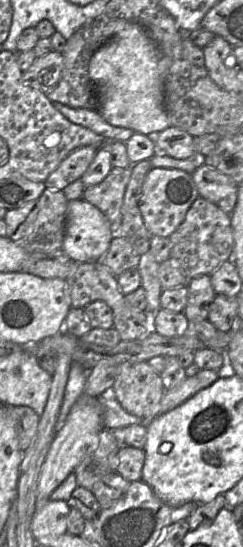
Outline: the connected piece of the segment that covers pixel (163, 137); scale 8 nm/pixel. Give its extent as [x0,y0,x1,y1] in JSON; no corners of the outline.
[148,125,197,159]

